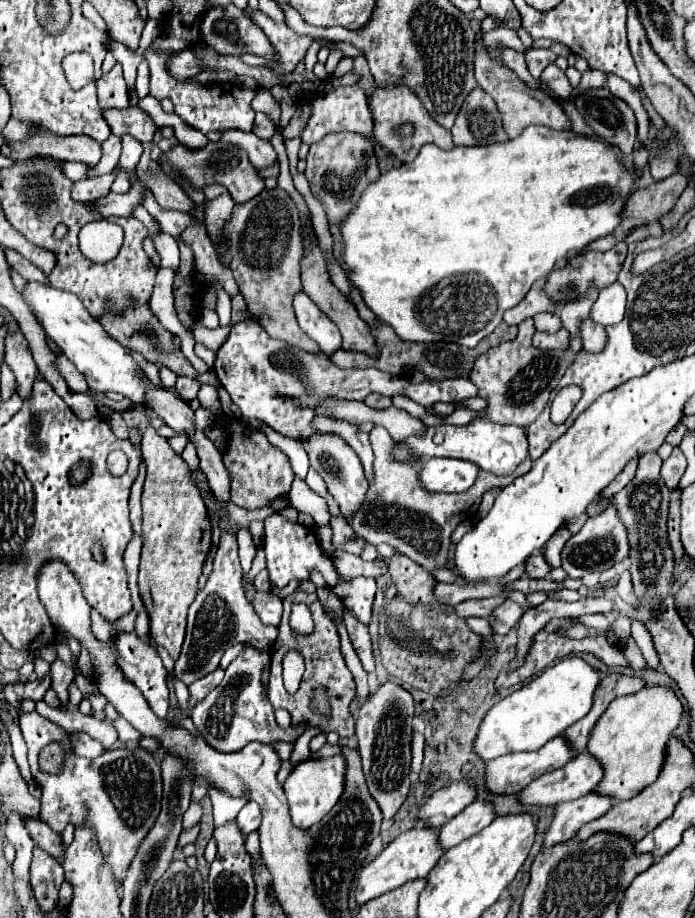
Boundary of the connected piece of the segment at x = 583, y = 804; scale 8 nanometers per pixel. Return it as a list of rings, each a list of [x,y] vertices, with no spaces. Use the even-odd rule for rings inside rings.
[[[590,792],[584,798],[570,800],[570,802],[556,806],[554,818],[544,832],[544,846],[552,848],[556,844],[568,842],[576,834],[576,830],[580,830],[580,826],[606,814],[614,802],[616,800],[612,798],[604,798],[604,796]]]

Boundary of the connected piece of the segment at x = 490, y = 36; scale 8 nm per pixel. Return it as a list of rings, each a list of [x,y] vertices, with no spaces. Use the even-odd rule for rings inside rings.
[[[502,26],[498,30],[492,30],[492,32],[486,32],[484,34],[484,42],[488,44],[488,48],[494,48],[496,44],[504,44],[508,48],[514,48],[518,52],[526,52],[526,46],[520,42],[516,30],[508,28],[508,26]]]

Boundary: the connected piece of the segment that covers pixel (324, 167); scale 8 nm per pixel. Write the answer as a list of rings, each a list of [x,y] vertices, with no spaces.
[[[354,132],[326,134],[320,142],[310,146],[306,162],[306,178],[310,182],[312,194],[322,202],[328,220],[334,224],[340,224],[344,220],[344,214],[354,206],[364,188],[380,176],[374,142],[368,136]]]

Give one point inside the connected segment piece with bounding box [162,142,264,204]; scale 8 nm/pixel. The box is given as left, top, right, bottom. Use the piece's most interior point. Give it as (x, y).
(221, 162)

